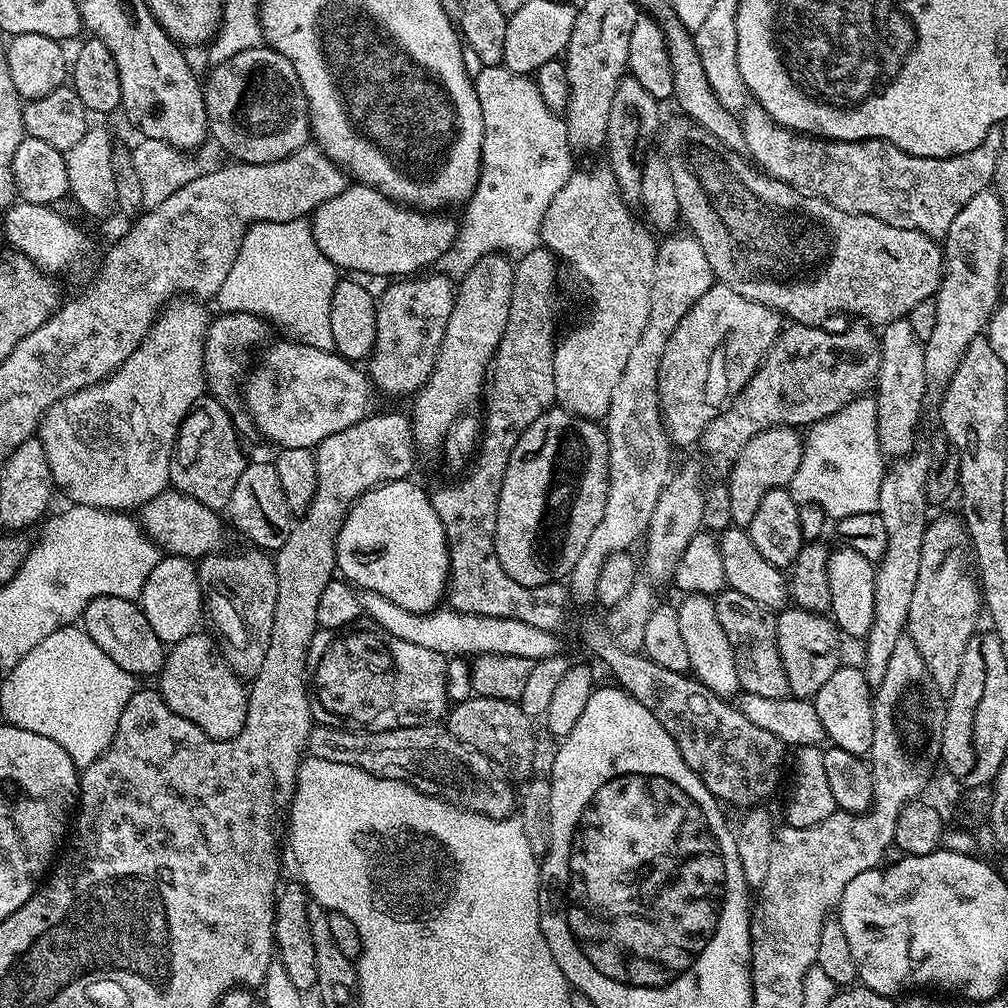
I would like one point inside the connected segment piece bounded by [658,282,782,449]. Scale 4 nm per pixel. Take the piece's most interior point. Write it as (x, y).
(716, 349)

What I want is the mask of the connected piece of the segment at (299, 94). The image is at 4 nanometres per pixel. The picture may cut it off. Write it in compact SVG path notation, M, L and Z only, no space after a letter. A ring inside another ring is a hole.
M267 46L242 50L242 54L234 54L234 58L211 70L208 81L205 79L202 84L208 130L211 139L233 161L241 164L278 162L309 143L312 123L308 117L308 99L298 72L282 53Z

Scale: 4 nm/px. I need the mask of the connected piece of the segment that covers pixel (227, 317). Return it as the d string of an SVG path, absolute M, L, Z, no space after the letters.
M221 311L219 315L217 320L215 317L209 323L208 333L204 339L204 383L210 396L221 406L235 410L242 404L241 385L247 371L247 352L251 348L259 349L269 343L270 324L263 316L255 316L249 312Z

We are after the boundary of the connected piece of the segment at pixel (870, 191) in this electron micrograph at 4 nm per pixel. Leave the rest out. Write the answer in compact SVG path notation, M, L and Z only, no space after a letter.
M759 106L745 107L742 116L747 155L767 175L822 198L843 212L866 214L890 226L918 230L933 238L947 236L958 210L995 181L996 159L1005 131L994 127L974 150L943 160L911 156L885 140L822 140L806 136L775 124Z

